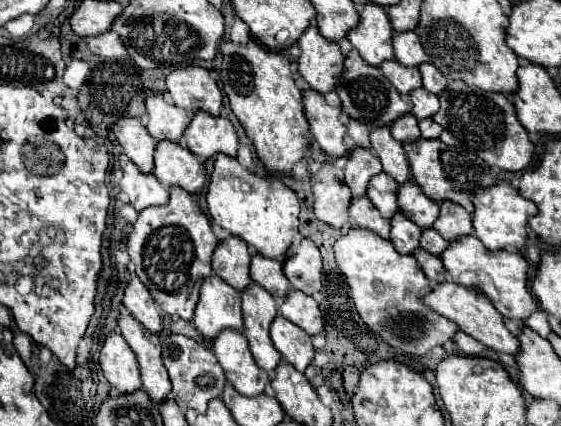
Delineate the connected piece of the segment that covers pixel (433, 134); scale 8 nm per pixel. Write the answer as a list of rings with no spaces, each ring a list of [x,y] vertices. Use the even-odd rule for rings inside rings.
[[[428,117],[428,119],[422,119],[422,121],[420,121],[420,131],[422,131],[422,137],[426,137],[426,139],[436,139],[436,137],[440,137],[442,127],[440,127],[438,123],[434,123],[432,117]]]

